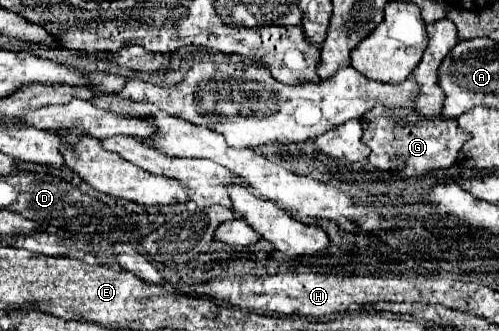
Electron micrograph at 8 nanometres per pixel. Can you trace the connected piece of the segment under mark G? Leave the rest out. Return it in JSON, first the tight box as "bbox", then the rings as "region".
{"bbox":[361,19,471,177],"region":[[[441,19],[441,21],[435,21],[435,23],[427,25],[427,31],[429,31],[429,47],[425,49],[425,55],[423,55],[421,63],[411,73],[411,77],[419,85],[419,91],[417,91],[419,95],[415,99],[415,105],[419,105],[419,115],[423,115],[423,119],[419,123],[413,123],[413,125],[411,123],[409,125],[407,123],[399,125],[391,117],[389,109],[383,107],[381,103],[375,105],[371,111],[367,111],[361,117],[363,143],[367,147],[371,147],[371,155],[369,155],[371,165],[375,165],[379,169],[387,169],[391,173],[403,173],[403,175],[409,175],[409,177],[413,177],[413,175],[429,175],[431,171],[451,167],[455,163],[463,143],[471,139],[471,133],[459,129],[457,119],[441,117],[445,93],[437,83],[439,63],[459,43],[457,29],[455,29],[453,21]]]}

